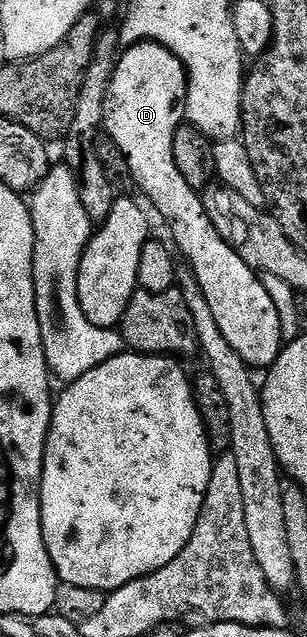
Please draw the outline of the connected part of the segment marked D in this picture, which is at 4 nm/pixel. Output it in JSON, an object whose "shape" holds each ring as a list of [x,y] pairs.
{"shape":[[[141,41],[137,45],[124,48],[121,56],[115,62],[115,70],[113,71],[113,79],[109,83],[109,91],[107,92],[107,102],[105,103],[105,115],[103,116],[103,129],[105,133],[111,136],[111,141],[117,148],[123,152],[123,157],[127,160],[127,169],[131,172],[133,180],[139,184],[139,189],[145,196],[151,200],[151,205],[167,220],[167,225],[171,228],[171,237],[175,240],[174,248],[177,250],[178,256],[188,261],[190,272],[194,273],[197,283],[201,287],[201,291],[205,295],[205,303],[209,303],[209,311],[213,311],[213,319],[217,319],[217,327],[221,327],[221,335],[225,335],[225,343],[229,343],[229,347],[233,347],[233,351],[237,351],[237,355],[241,355],[241,359],[252,370],[262,371],[270,370],[275,364],[283,351],[285,338],[283,336],[283,328],[281,327],[281,315],[277,315],[277,306],[273,303],[273,299],[269,296],[269,291],[265,291],[263,279],[260,274],[249,267],[249,263],[245,263],[245,259],[241,259],[241,255],[237,255],[237,251],[233,251],[233,247],[229,247],[229,243],[225,243],[225,239],[221,239],[221,235],[217,235],[217,227],[213,227],[213,223],[209,219],[209,215],[203,206],[203,199],[200,190],[189,187],[189,183],[185,183],[185,178],[181,176],[181,171],[177,171],[177,163],[173,163],[173,135],[178,131],[180,125],[185,121],[185,102],[187,99],[187,70],[183,68],[182,63],[177,59],[177,55],[173,55],[163,45],[159,45],[155,41]]]}

